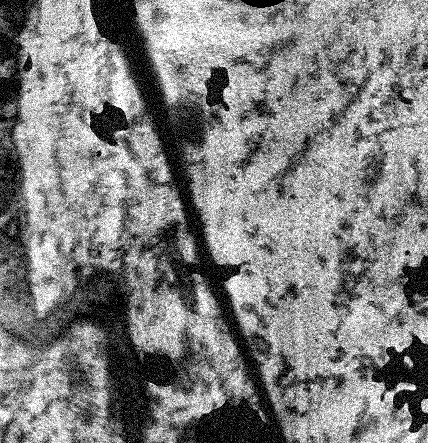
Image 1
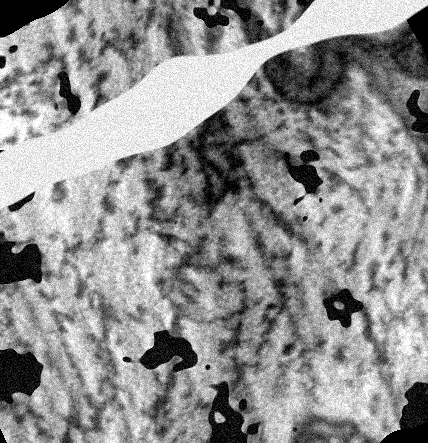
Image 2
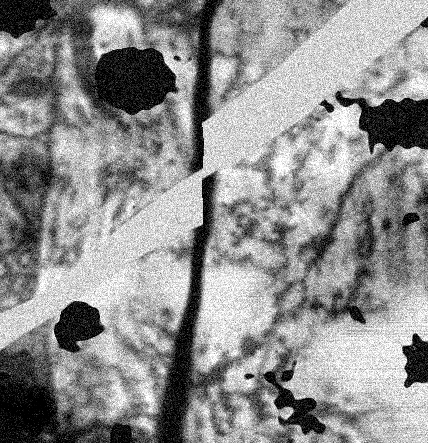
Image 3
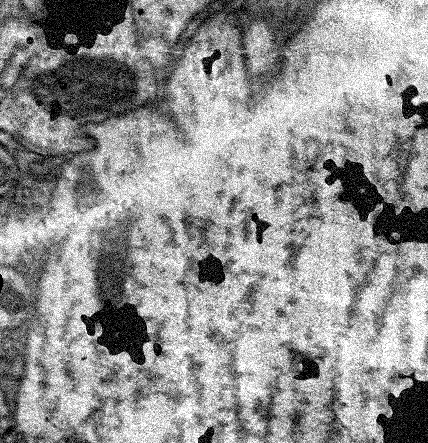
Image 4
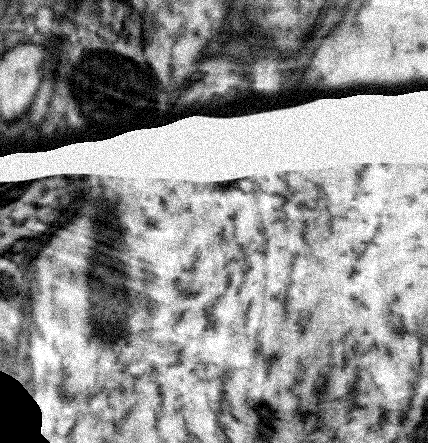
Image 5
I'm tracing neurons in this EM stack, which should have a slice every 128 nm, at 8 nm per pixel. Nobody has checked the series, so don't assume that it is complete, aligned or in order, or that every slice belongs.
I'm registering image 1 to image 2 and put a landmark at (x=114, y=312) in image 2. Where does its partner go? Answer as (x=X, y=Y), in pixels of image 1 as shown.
(x=322, y=197)

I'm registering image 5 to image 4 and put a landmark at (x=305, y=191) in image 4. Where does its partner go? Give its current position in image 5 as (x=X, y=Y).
(x=295, y=192)

